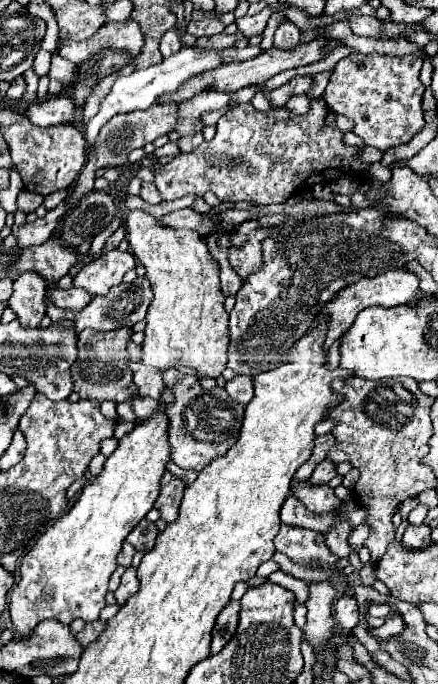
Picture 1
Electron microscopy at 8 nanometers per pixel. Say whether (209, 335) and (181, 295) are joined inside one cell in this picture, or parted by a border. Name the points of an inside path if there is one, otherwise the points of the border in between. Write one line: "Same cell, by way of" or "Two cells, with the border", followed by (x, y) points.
Same cell, by way of (199, 332)

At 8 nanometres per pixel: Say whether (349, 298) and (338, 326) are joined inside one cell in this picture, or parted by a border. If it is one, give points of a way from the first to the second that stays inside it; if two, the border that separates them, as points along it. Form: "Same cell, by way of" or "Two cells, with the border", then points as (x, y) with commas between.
Same cell, by way of (338, 311)

